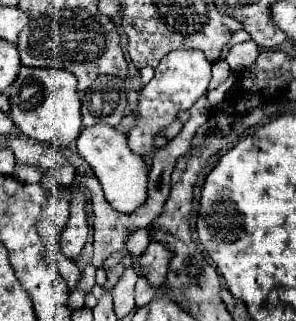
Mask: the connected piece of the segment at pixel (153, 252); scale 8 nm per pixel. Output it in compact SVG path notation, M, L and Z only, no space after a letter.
M149 240L147 250L145 250L143 256L139 258L139 264L141 264L143 276L149 280L151 286L161 286L161 284L165 284L169 260L171 260L169 250L167 250L161 242Z

